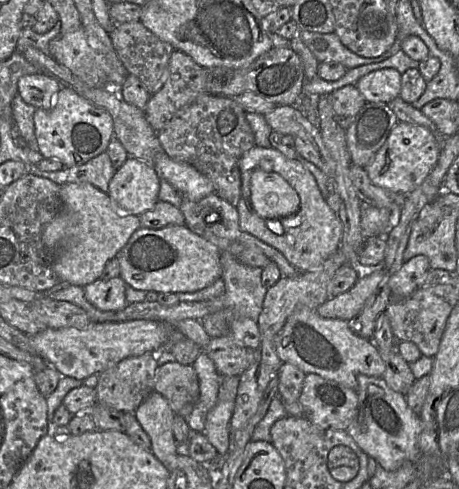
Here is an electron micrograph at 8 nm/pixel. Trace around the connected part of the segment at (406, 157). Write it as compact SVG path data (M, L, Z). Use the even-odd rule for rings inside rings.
M398 121L386 142L364 167L370 180L391 193L408 194L418 187L434 168L440 156L440 141L424 126Z

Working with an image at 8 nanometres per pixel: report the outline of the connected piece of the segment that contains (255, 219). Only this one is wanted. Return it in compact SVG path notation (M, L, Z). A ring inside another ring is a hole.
M255 145L245 152L239 163L241 197L237 205L239 225L242 231L281 252L288 262L300 271L316 270L334 252L341 248L343 225L338 215L329 207L319 190L314 176L298 160L289 159L272 147ZM297 213L301 223L297 227L285 227L280 219Z

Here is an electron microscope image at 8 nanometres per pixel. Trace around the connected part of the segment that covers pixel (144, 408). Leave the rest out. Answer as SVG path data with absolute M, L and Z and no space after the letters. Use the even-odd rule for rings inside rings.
M152 391L135 411L135 416L151 440L151 451L171 471L176 467L177 442L173 433L176 413L161 394Z

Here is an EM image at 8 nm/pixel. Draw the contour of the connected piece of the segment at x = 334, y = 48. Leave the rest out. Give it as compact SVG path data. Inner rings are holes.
M298 30L298 35L319 63L340 63L347 69L382 62L393 55L392 50L388 50L378 57L361 57L344 46L335 32L322 34Z

